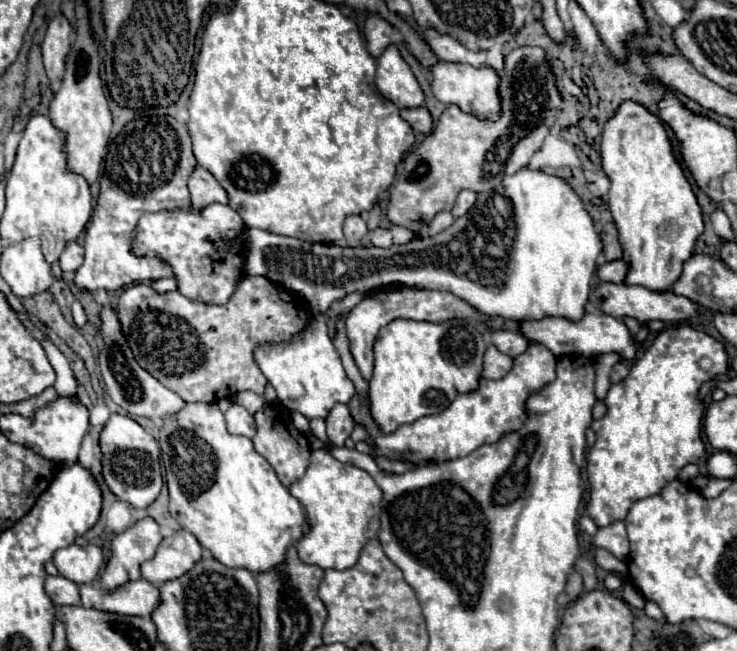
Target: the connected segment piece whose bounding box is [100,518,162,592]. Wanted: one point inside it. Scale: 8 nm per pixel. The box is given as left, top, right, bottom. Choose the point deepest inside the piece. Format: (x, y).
(132, 548)

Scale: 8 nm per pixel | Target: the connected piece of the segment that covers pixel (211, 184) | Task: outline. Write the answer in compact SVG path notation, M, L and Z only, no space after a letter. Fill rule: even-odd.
M196 166L194 172L190 174L188 188L190 188L190 196L192 196L192 202L196 208L202 208L212 202L228 204L226 190L218 184L218 180L210 172L202 170L202 166Z

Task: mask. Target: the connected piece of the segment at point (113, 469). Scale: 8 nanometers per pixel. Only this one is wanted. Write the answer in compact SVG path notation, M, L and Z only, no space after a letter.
M110 414L110 420L106 422L102 434L100 434L100 448L102 448L102 474L110 490L130 502L134 508L146 508L152 504L162 488L162 470L160 470L160 446L152 438L150 432L146 432L136 420L122 416L122 414Z

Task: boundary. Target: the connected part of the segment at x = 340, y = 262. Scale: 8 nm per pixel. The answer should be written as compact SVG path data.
M518 170L488 192L480 192L474 208L456 218L456 222L436 234L414 238L408 244L394 244L390 248L340 248L334 244L314 244L288 236L276 236L254 228L244 228L250 236L246 268L250 276L264 276L282 284L290 292L304 296L310 306L322 314L328 312L334 300L342 300L352 292L370 292L378 286L404 284L428 290L446 290L462 298L478 312L500 316L504 320L538 320L538 316L562 316L566 320L580 320L584 304L590 294L590 280L596 270L598 254L602 252L600 236L594 230L592 218L576 192L556 176L540 170Z

